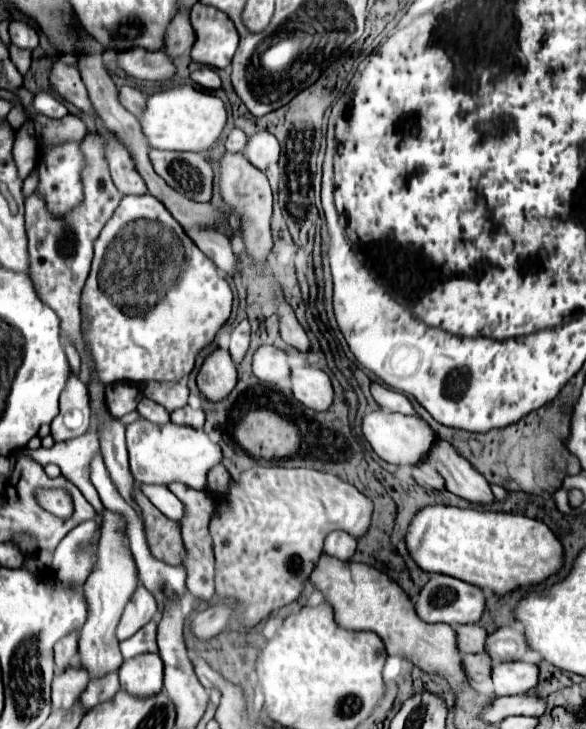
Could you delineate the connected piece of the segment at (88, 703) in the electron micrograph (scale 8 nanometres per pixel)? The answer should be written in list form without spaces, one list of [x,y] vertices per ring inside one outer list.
[[[110,672],[110,676],[102,676],[102,680],[90,680],[90,684],[86,686],[86,692],[82,692],[82,704],[90,710],[96,704],[110,700],[116,692],[118,692],[120,684],[118,684],[118,674]]]

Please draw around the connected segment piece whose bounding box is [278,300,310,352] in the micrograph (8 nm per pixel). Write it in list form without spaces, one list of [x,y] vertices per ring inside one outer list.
[[[282,300],[278,304],[278,316],[280,316],[280,334],[282,340],[294,348],[298,348],[300,352],[308,352],[310,350],[310,340],[304,332],[304,328],[300,326],[300,322],[296,320],[290,304],[286,300]]]

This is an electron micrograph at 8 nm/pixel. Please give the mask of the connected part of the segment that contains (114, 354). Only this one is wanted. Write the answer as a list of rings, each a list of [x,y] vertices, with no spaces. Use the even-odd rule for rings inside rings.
[[[150,194],[124,196],[94,242],[94,260],[82,288],[80,312],[86,324],[82,334],[102,384],[182,380],[188,378],[198,354],[212,344],[218,330],[230,318],[232,290],[218,274],[214,262],[190,240],[160,200]]]

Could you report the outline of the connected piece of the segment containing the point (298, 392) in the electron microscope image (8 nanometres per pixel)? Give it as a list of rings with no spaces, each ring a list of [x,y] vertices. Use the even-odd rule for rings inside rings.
[[[314,366],[292,370],[292,392],[304,406],[326,412],[334,402],[334,388],[326,372]]]

